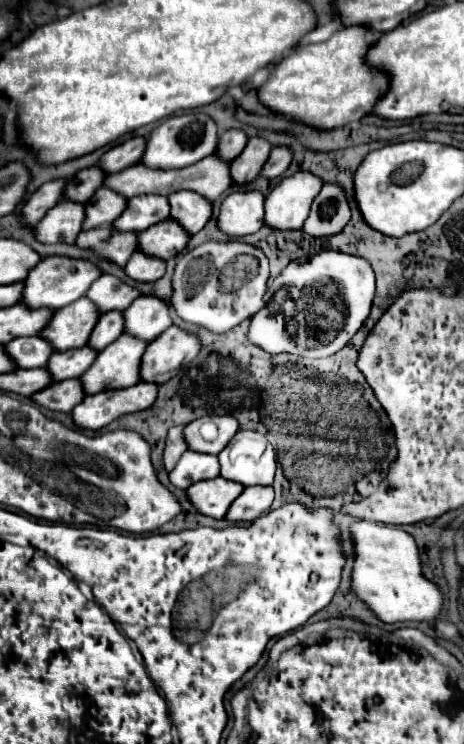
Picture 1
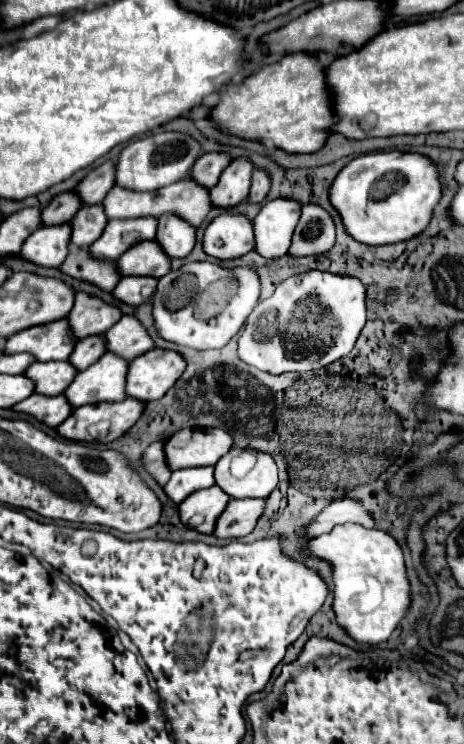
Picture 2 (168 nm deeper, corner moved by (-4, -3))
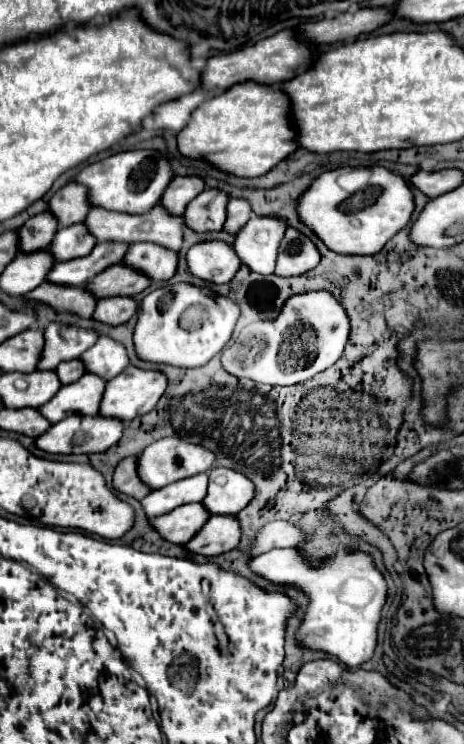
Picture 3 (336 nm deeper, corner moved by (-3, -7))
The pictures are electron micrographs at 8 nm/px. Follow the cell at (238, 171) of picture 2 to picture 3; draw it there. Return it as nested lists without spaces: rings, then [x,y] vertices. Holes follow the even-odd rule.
[[[205,190],[197,198],[193,198],[185,208],[185,224],[193,232],[217,232],[225,224],[225,208],[227,194],[219,190]]]

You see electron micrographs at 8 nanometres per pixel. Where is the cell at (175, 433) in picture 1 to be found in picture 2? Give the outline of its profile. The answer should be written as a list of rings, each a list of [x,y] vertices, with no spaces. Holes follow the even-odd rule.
[[[160,440],[160,442],[154,442],[146,448],[144,452],[144,464],[146,464],[146,470],[164,486],[168,480],[170,480],[170,474],[172,470],[168,468],[168,464],[164,464],[164,444],[166,440]]]

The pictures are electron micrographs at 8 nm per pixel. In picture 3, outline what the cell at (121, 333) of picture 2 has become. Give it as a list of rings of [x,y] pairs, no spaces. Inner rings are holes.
[[[101,336],[87,352],[83,352],[83,356],[79,356],[79,360],[85,366],[85,372],[91,372],[103,380],[115,378],[129,366],[127,350],[123,344],[107,336]]]

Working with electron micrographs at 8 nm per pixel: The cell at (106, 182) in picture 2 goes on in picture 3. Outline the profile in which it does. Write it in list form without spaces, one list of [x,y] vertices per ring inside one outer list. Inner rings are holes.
[[[65,184],[49,200],[49,212],[57,218],[61,228],[83,222],[87,210],[89,210],[87,190],[79,184]]]

